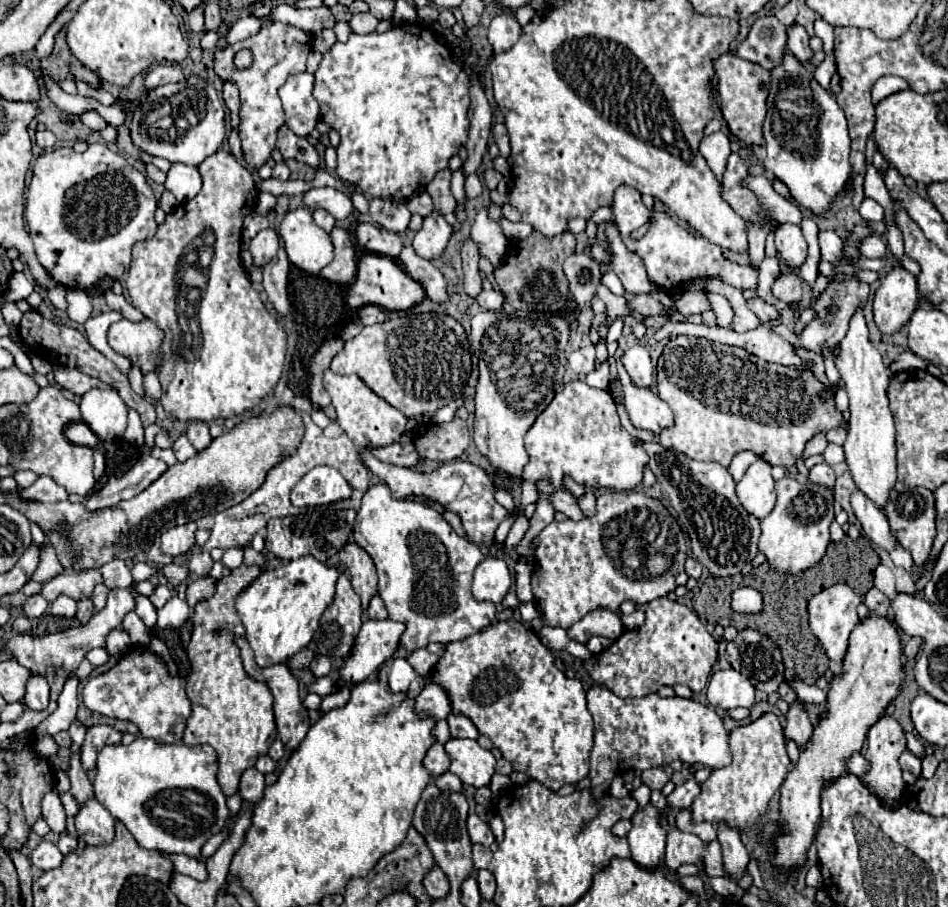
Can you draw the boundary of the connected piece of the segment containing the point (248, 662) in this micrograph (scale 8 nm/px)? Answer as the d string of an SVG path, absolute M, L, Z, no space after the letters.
M235 635L233 637L235 645L239 647L241 651L241 659L243 659L243 667L245 667L245 673L255 679L255 681L261 681L261 683L267 683L267 687L271 689L271 695L275 699L275 725L277 725L277 733L279 733L279 739L289 747L289 749L297 749L299 743L303 741L303 737L307 735L307 729L309 729L309 717L307 717L307 711L305 707L301 705L301 697L299 697L299 687L297 687L297 679L289 673L287 665L275 665L273 669L267 669L263 671L261 667L257 667L255 659L253 659L253 649L249 647L247 639L243 635Z

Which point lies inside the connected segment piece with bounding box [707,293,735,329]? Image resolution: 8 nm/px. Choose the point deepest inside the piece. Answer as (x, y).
(724, 311)

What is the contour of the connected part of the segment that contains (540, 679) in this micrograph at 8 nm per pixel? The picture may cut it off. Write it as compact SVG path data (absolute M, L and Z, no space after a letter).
M497 621L481 633L447 643L445 655L429 679L441 683L451 697L453 713L469 717L481 735L487 735L515 771L539 781L557 793L567 783L577 783L589 775L589 753L593 749L593 719L587 711L585 691L579 679L569 679L553 663L553 653L541 639L519 621Z

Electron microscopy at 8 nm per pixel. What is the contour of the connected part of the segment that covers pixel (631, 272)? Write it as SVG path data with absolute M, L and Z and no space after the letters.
M613 221L605 223L605 237L609 243L609 251L611 251L611 259L609 259L609 267L615 271L615 275L621 279L625 291L629 293L649 293L649 291L661 291L657 285L653 285L647 279L645 273L645 265L641 261L639 255L631 253L617 231L617 225Z

